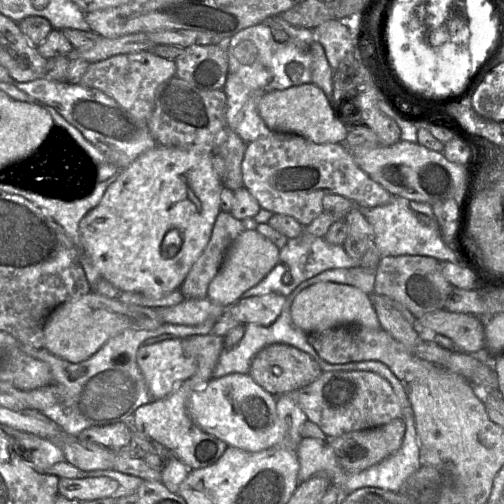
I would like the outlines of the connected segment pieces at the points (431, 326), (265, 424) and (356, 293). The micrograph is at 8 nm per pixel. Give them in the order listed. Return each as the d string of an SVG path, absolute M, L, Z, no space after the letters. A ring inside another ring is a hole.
M437 310L416 319L414 329L421 340L431 339L436 334L446 336L453 341L456 351L463 353L485 349L484 324L471 314Z
M233 373L211 379L201 389L192 392L188 399L187 411L199 428L214 435L228 446L258 452L286 443L284 426L276 411L276 397L259 386L249 374Z
M319 282L304 288L295 296L290 314L294 325L306 334L350 325L370 329L381 328L368 294L351 285L334 282Z

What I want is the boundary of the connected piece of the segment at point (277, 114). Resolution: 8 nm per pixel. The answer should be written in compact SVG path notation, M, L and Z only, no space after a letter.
M313 83L264 94L259 100L258 112L272 132L297 134L317 144L345 144L349 131L334 115L326 94Z

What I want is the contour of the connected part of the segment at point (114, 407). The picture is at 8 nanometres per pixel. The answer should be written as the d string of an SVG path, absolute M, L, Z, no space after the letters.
M208 318L198 325L162 324L154 330L125 330L110 338L90 358L79 363L66 361L45 348L28 347L25 354L38 358L50 366L52 384L59 389L60 394L60 403L40 412L75 437L90 427L107 426L118 422L129 423L138 407L153 401L136 362L137 350L143 342L162 334L171 334L175 337L206 335L212 331L216 320Z

